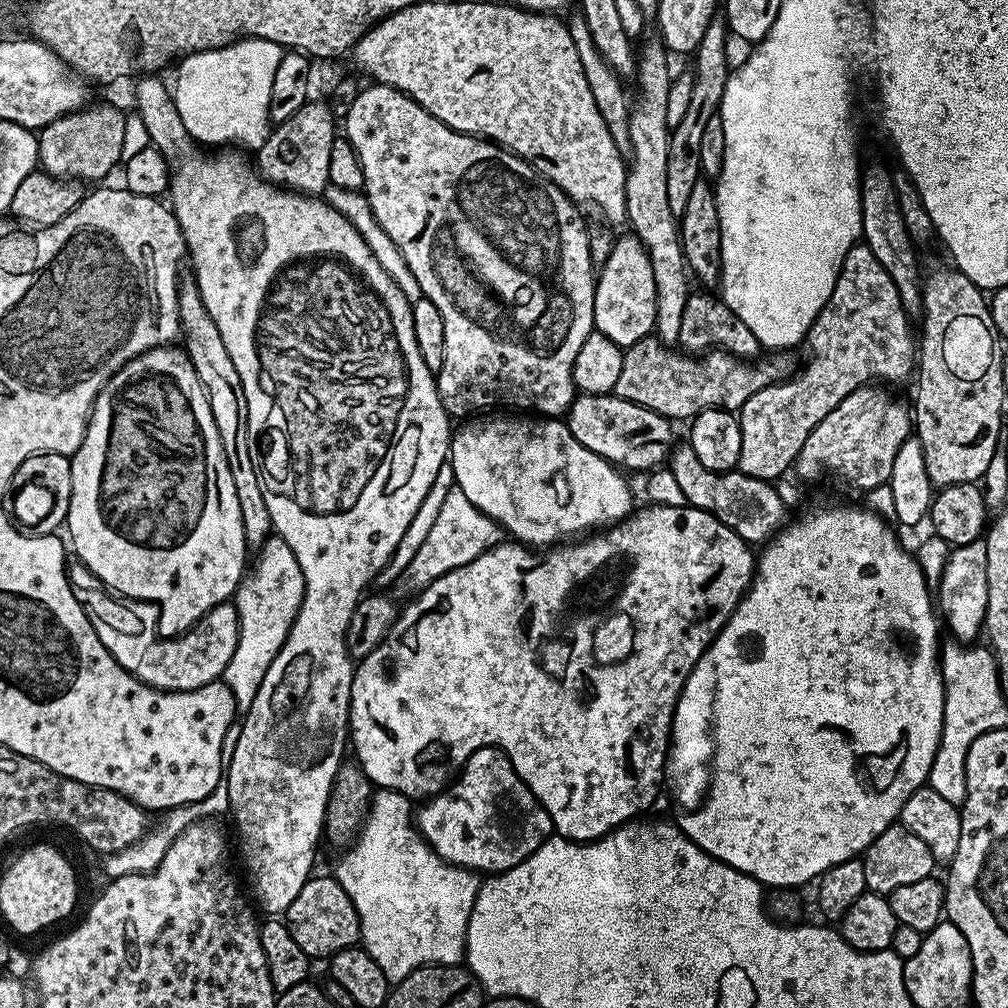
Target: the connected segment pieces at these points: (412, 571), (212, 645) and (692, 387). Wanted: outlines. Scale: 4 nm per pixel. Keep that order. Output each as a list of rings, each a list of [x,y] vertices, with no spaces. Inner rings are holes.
[[[453,486],[450,494],[446,494],[442,502],[438,519],[434,522],[430,535],[422,542],[418,554],[414,554],[410,566],[406,566],[403,576],[396,579],[395,595],[411,598],[426,586],[430,586],[430,582],[442,578],[442,574],[450,574],[450,570],[458,570],[466,566],[466,562],[474,562],[478,554],[505,543],[505,540],[506,533],[499,522],[475,508],[466,498],[466,494],[462,494],[460,488]]]
[[[225,602],[214,606],[181,636],[157,638],[152,646],[147,647],[134,675],[144,684],[161,688],[164,692],[198,690],[198,686],[206,686],[223,677],[226,666],[230,658],[234,658],[234,650],[238,647],[239,629],[235,603]]]
[[[653,334],[624,349],[615,395],[646,406],[672,422],[691,421],[707,408],[724,408],[735,413],[751,396],[758,394],[758,390],[787,380],[797,371],[798,360],[796,364],[792,355],[788,350],[772,350],[759,358],[741,358],[719,350],[689,354],[665,344]]]

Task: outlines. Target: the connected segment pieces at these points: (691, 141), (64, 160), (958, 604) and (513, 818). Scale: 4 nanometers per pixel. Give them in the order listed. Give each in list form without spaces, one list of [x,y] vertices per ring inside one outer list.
[[[713,19],[712,24],[702,34],[702,42],[694,53],[696,68],[692,72],[692,85],[694,91],[690,94],[690,102],[686,106],[686,115],[682,122],[678,122],[676,128],[671,129],[668,141],[670,142],[670,154],[666,154],[666,195],[670,202],[670,210],[677,218],[686,210],[686,201],[694,187],[694,182],[702,178],[700,159],[702,158],[702,133],[720,111],[722,94],[726,90],[726,82],[730,71],[728,64],[728,40],[729,33],[723,19]]]
[[[92,104],[79,108],[77,112],[66,114],[47,126],[39,129],[40,163],[43,171],[61,180],[75,180],[77,182],[89,182],[88,180],[100,180],[112,172],[115,164],[121,163],[122,142],[129,139],[128,124],[124,116],[112,104]]]
[[[981,538],[974,542],[957,545],[948,555],[943,574],[938,583],[938,606],[946,616],[949,632],[956,640],[968,644],[983,631],[986,603],[989,594],[987,581],[986,544]]]
[[[483,748],[474,754],[470,754],[470,758],[464,764],[462,771],[453,779],[452,783],[439,792],[437,796],[431,797],[419,805],[418,811],[414,816],[414,823],[420,829],[420,835],[423,836],[426,843],[436,851],[440,857],[448,864],[457,864],[459,868],[471,868],[477,874],[495,874],[505,872],[514,866],[518,866],[518,862],[522,862],[526,858],[530,858],[530,854],[534,854],[534,850],[538,850],[538,846],[542,846],[542,842],[546,842],[549,836],[553,835],[552,819],[547,810],[538,802],[538,798],[534,798],[534,794],[526,786],[526,782],[522,782],[522,778],[514,770],[514,766],[510,762],[510,758],[501,752],[499,748]]]

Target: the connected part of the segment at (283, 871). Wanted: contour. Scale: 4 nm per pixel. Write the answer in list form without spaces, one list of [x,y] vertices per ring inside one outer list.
[[[144,74],[135,81],[136,108],[140,111],[141,122],[144,123],[143,135],[150,141],[151,147],[160,149],[169,166],[170,197],[172,196],[170,207],[176,213],[176,221],[184,235],[191,271],[196,274],[196,285],[202,294],[202,302],[206,302],[210,318],[214,318],[218,326],[218,334],[222,334],[222,342],[226,342],[226,354],[230,354],[230,362],[234,362],[238,378],[242,378],[242,386],[246,390],[248,445],[250,458],[258,474],[258,482],[262,486],[262,498],[266,498],[266,510],[270,510],[275,535],[284,539],[290,550],[294,550],[294,558],[298,558],[298,566],[302,566],[304,575],[302,606],[290,626],[290,634],[282,650],[278,650],[274,662],[270,662],[270,670],[266,670],[266,678],[262,678],[262,686],[258,686],[254,702],[243,713],[244,725],[241,726],[240,733],[239,728],[235,733],[234,743],[230,748],[230,759],[226,764],[230,819],[236,823],[236,832],[241,836],[240,852],[244,855],[244,864],[248,867],[249,874],[252,875],[252,888],[268,914],[284,914],[287,913],[290,902],[298,898],[302,886],[306,886],[306,882],[313,875],[316,847],[322,844],[324,834],[328,799],[332,797],[332,787],[340,765],[346,760],[344,748],[346,752],[346,745],[350,740],[348,715],[354,671],[354,660],[348,650],[350,618],[365,595],[364,587],[371,585],[386,567],[398,542],[402,542],[402,534],[406,534],[406,526],[414,522],[414,514],[418,514],[422,498],[426,498],[430,486],[434,486],[434,478],[438,478],[438,470],[449,459],[450,441],[454,432],[451,427],[448,429],[450,417],[440,401],[435,375],[426,366],[422,350],[418,350],[412,300],[396,285],[395,278],[391,276],[393,273],[379,263],[377,254],[372,252],[362,234],[323,198],[269,184],[254,167],[253,161],[249,157],[247,160],[240,153],[243,151],[236,150],[233,151],[236,152],[233,156],[225,156],[222,153],[225,151],[216,150],[213,151],[216,152],[213,156],[207,156],[204,153],[207,151],[193,140],[186,126],[182,126],[182,114],[178,114],[173,93],[164,89],[164,84],[158,77],[156,74]]]

